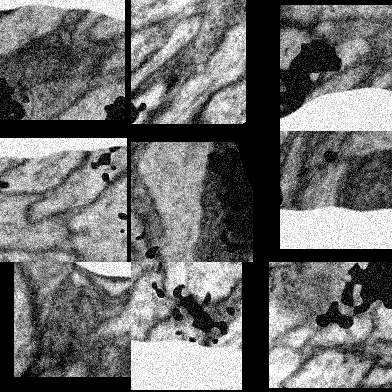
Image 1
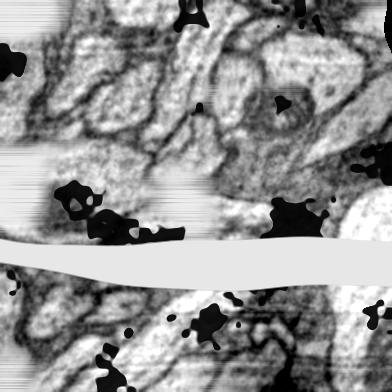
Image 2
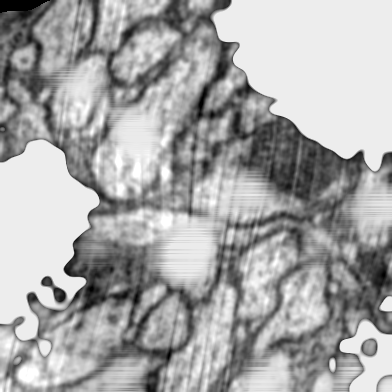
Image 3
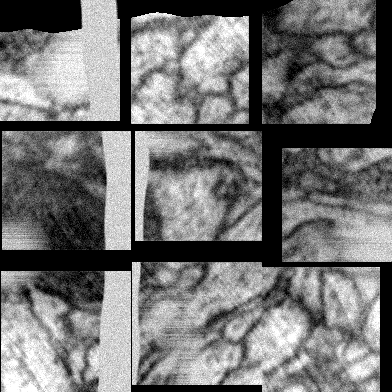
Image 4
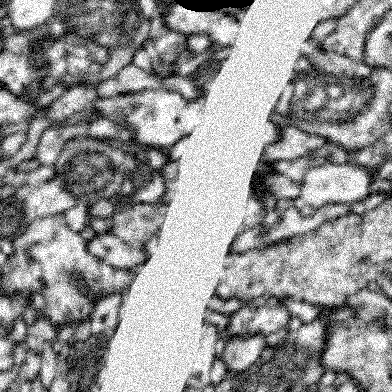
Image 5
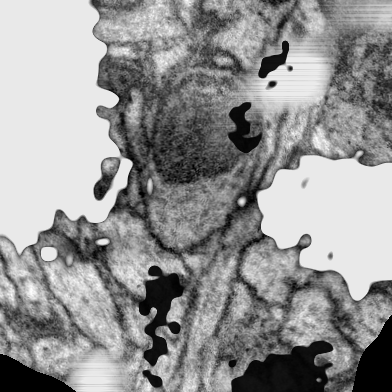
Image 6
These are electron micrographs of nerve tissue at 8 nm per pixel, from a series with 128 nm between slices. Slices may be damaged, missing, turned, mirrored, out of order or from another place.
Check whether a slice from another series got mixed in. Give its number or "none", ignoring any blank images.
5

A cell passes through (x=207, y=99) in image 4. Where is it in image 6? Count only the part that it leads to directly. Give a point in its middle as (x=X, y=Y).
(x=275, y=268)

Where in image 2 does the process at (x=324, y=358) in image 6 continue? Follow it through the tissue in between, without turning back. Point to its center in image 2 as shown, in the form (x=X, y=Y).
(x=232, y=85)

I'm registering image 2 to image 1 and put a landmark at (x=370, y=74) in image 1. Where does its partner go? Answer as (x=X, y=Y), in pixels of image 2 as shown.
(x=391, y=102)

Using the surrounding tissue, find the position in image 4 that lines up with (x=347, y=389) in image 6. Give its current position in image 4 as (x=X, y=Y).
(x=330, y=23)

